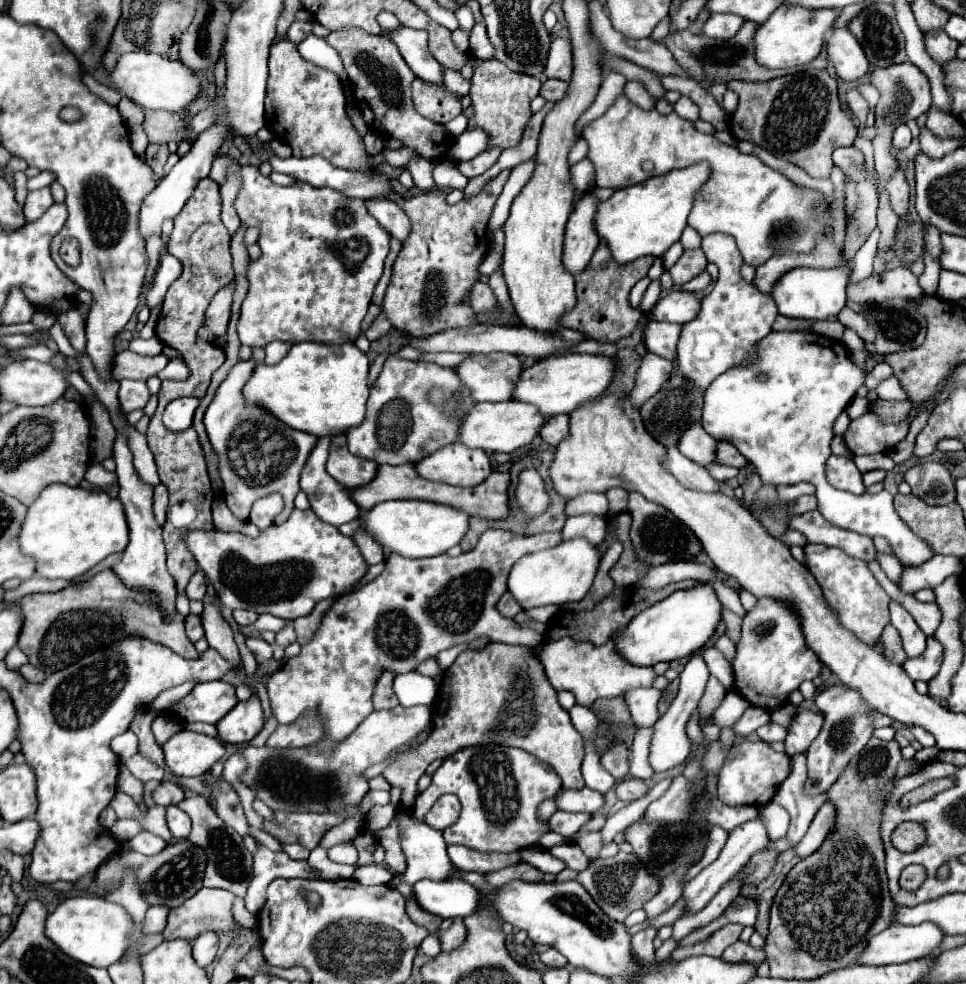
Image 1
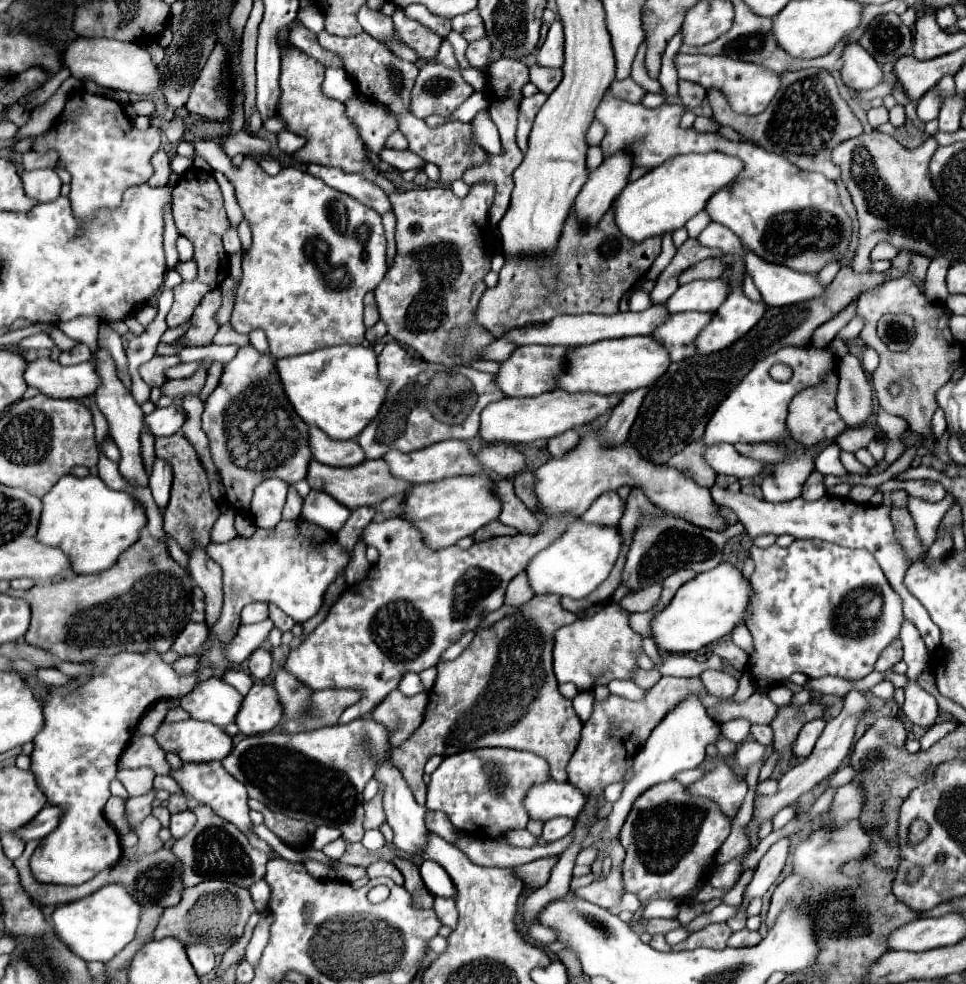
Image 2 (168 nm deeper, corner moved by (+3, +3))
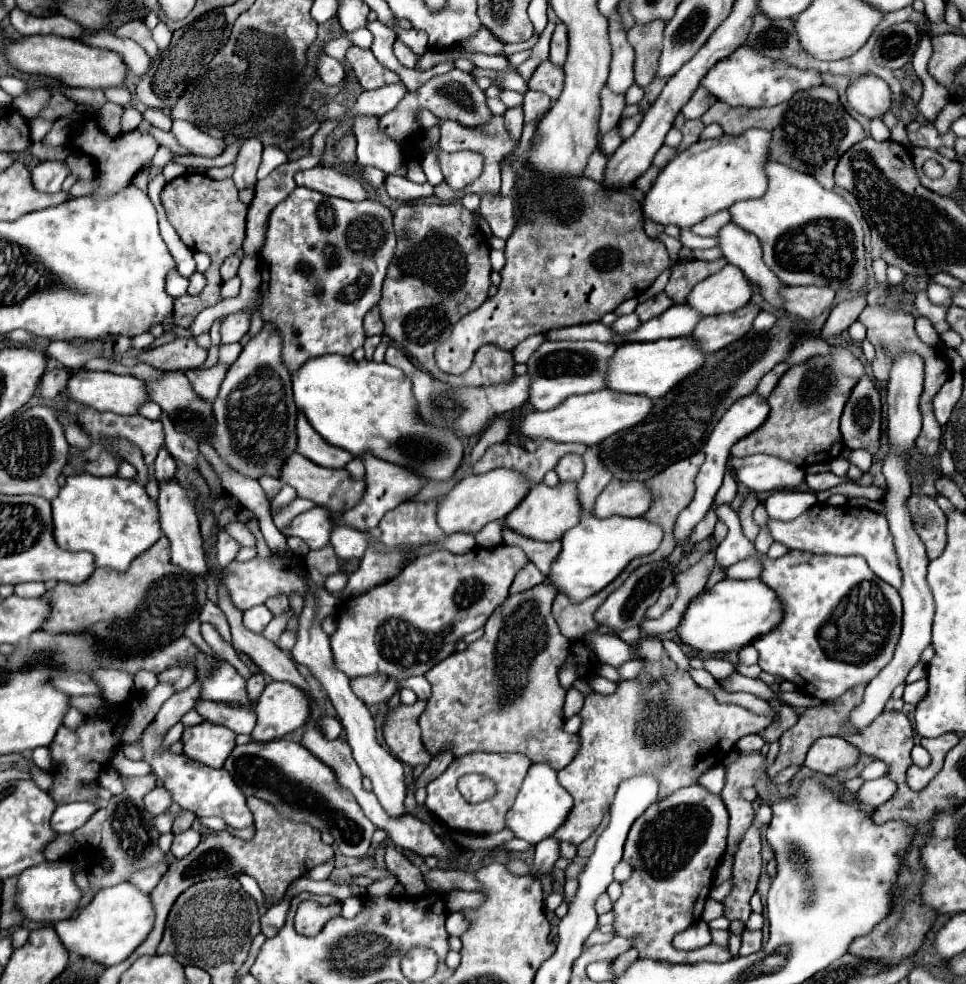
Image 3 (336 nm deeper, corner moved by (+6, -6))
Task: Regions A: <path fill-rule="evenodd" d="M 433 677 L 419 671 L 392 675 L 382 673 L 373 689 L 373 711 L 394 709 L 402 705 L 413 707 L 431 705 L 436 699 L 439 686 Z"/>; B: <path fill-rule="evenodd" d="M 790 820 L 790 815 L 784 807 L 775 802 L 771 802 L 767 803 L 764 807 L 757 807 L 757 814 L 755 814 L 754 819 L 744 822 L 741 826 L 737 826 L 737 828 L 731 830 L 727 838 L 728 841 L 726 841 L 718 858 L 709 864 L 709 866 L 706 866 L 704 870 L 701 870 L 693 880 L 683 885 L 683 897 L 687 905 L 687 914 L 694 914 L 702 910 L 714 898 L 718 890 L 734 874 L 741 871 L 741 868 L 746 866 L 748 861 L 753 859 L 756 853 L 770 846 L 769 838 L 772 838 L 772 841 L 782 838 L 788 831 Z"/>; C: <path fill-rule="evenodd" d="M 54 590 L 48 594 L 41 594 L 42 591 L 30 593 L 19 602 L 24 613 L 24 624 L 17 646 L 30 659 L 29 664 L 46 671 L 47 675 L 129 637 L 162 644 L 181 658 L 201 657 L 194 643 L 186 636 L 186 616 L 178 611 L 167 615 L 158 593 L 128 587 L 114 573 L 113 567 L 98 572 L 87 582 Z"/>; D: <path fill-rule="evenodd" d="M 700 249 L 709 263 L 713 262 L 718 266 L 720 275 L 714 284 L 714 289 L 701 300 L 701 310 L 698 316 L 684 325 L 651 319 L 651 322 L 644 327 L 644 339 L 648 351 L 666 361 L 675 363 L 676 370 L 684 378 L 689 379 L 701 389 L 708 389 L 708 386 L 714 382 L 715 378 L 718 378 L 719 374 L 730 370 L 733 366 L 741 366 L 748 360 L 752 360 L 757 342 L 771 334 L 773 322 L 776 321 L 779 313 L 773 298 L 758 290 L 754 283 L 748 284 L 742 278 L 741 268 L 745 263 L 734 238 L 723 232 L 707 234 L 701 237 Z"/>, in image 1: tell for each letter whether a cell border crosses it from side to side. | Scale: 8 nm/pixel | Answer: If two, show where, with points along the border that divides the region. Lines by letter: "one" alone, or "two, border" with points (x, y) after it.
A: two, border (394, 676), (392, 678), (392, 690), (399, 704)
B: two, border (764, 807), (764, 822), (769, 837)
C: one
D: two, border (683, 325), (676, 345), (675, 362)

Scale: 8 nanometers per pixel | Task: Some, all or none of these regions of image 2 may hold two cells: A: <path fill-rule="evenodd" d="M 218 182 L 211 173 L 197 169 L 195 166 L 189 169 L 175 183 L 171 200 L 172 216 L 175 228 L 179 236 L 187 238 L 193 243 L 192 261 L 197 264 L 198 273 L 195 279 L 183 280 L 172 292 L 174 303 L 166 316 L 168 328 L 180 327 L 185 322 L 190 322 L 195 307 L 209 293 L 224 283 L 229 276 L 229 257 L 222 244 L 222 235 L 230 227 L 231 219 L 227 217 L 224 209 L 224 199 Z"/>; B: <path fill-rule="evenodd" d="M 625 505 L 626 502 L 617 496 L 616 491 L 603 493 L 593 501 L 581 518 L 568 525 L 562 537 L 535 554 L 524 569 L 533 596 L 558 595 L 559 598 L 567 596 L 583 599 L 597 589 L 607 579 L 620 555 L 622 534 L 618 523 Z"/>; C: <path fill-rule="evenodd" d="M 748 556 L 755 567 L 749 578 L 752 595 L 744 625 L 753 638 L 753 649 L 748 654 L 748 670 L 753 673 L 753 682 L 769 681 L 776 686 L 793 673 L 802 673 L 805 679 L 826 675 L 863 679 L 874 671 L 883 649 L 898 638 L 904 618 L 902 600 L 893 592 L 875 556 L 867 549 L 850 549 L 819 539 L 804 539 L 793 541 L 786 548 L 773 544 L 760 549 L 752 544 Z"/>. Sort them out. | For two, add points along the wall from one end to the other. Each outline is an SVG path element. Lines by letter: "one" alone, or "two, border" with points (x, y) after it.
A: one
B: two, border (579, 520), (604, 526), (617, 526)
C: one

